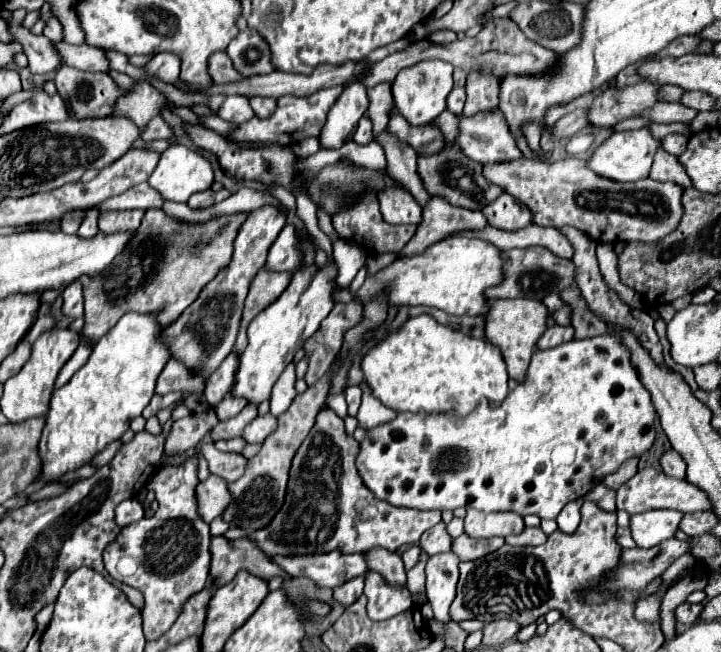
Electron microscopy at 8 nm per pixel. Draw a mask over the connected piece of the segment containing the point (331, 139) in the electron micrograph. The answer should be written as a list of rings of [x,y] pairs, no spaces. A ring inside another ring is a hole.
[[[357,81],[351,87],[345,87],[337,103],[329,109],[325,127],[321,129],[319,143],[325,149],[339,149],[345,141],[351,139],[359,119],[367,111],[367,93],[365,87]]]

